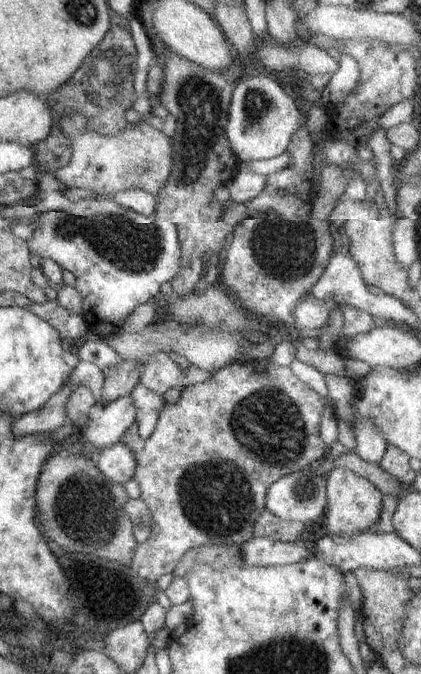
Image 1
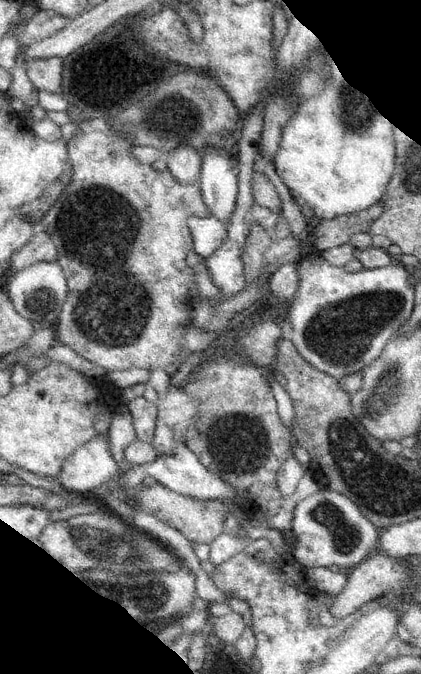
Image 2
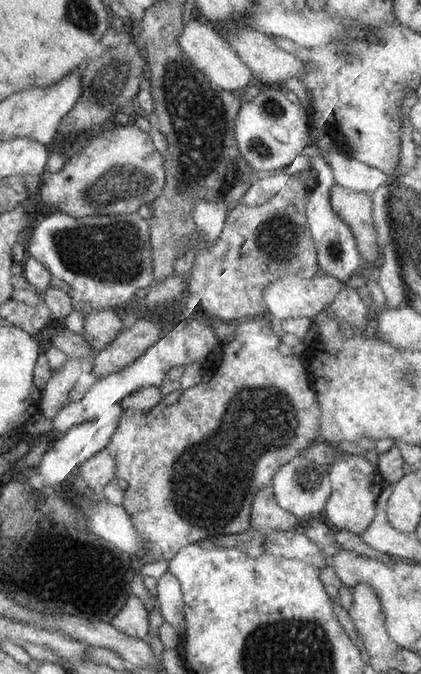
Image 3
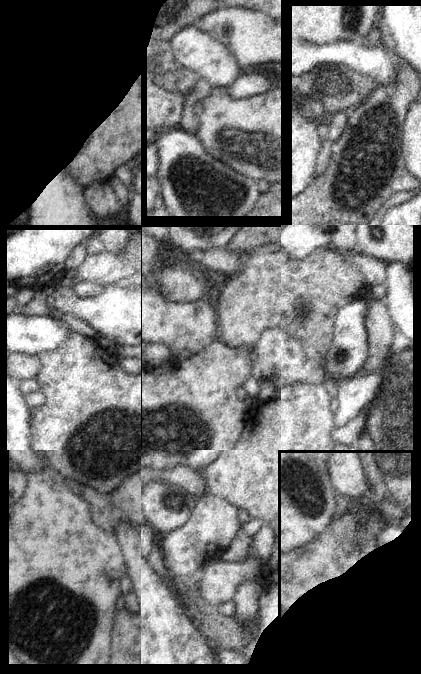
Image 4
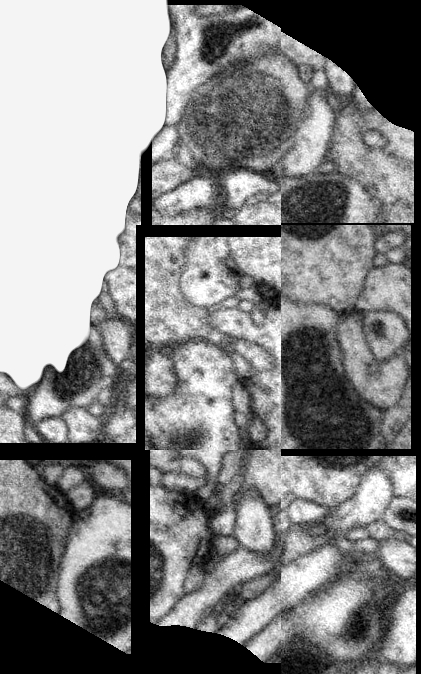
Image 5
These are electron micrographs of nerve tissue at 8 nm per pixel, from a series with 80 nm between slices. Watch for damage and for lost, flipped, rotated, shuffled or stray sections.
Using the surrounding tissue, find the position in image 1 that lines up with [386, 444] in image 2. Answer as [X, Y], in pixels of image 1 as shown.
[164, 135]

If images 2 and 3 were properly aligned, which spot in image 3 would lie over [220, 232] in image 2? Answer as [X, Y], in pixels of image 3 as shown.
[134, 391]

